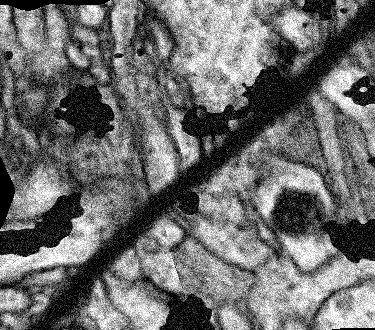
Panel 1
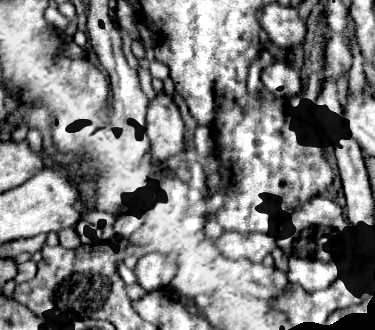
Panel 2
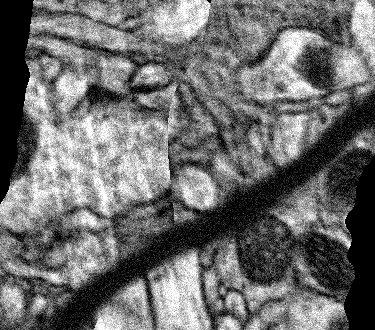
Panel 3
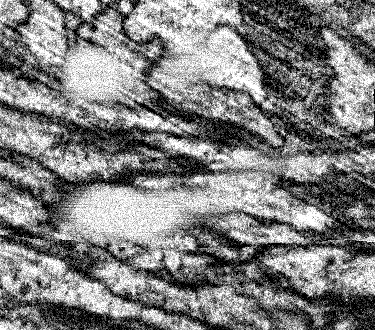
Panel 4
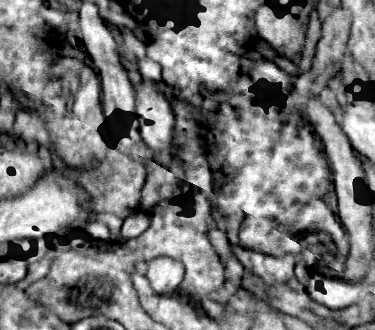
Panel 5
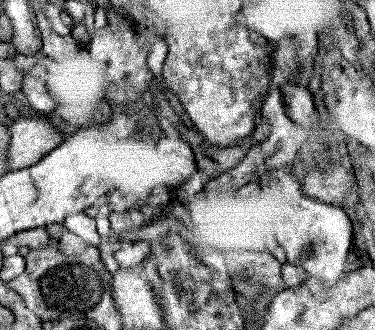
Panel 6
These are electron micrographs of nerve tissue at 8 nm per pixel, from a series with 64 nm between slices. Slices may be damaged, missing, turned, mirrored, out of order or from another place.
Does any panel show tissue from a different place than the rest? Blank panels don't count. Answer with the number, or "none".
4

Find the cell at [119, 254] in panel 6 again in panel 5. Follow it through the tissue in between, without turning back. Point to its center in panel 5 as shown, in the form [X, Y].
[166, 275]

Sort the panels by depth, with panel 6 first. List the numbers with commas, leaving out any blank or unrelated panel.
6, 3, 1, 2, 5

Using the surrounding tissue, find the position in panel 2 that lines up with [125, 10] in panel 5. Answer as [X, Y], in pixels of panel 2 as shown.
[134, 11]

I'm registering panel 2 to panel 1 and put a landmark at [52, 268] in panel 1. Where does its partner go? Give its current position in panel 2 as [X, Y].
[34, 236]

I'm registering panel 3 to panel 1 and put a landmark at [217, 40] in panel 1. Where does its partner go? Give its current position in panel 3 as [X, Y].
[81, 164]

